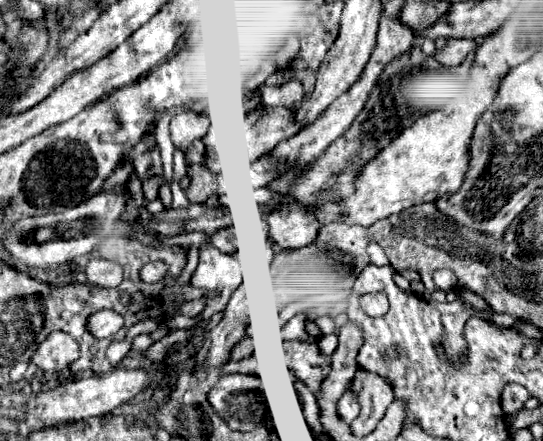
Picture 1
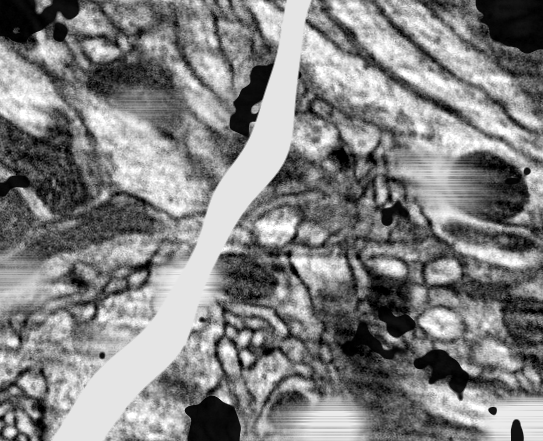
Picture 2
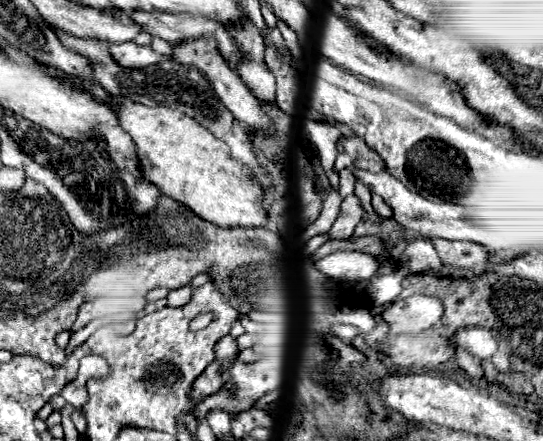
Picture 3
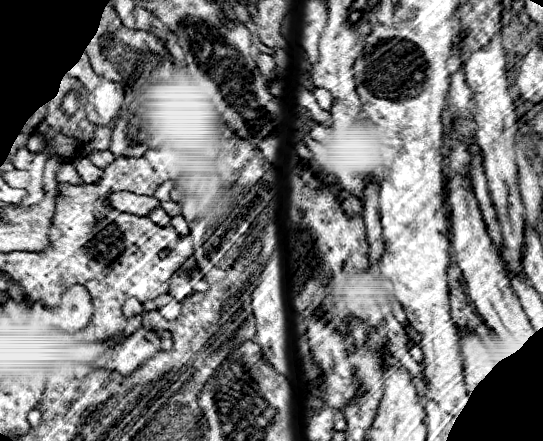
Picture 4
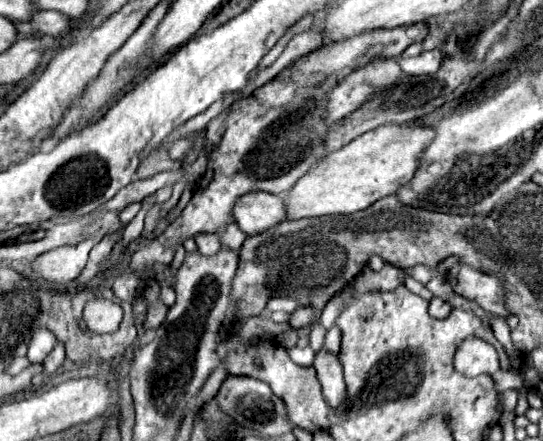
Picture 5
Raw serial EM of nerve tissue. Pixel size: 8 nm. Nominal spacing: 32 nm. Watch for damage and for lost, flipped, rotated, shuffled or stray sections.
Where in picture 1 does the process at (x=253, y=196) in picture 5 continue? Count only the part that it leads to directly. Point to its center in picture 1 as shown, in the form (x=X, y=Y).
(x=294, y=229)

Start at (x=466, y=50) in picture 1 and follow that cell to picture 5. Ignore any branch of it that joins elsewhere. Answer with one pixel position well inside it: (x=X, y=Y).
(x=427, y=63)

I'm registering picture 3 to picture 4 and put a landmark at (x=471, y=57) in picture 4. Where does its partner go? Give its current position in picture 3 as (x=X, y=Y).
(x=488, y=114)

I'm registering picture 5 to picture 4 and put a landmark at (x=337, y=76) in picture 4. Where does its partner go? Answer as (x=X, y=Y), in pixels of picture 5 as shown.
(x=103, y=217)

